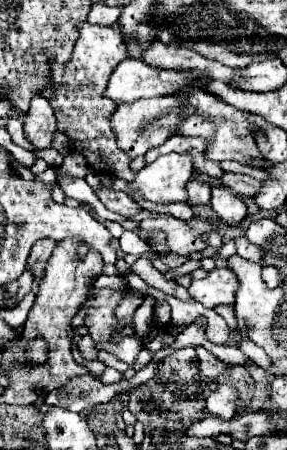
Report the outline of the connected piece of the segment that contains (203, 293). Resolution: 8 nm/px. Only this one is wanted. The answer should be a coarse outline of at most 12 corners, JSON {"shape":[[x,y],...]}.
{"shape":[[215,268],[191,282],[189,296],[205,308],[233,304],[233,270]]}

